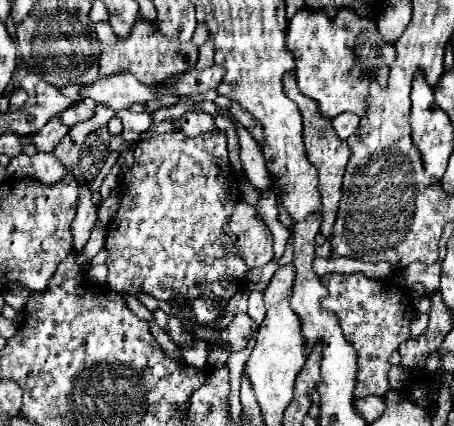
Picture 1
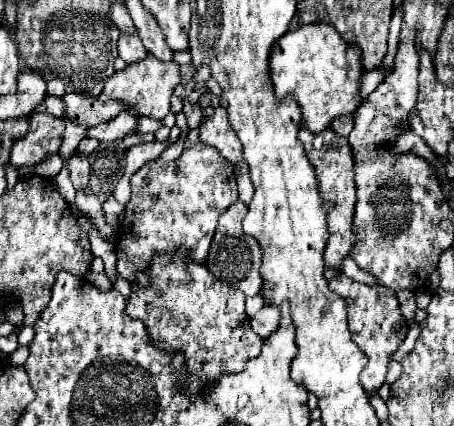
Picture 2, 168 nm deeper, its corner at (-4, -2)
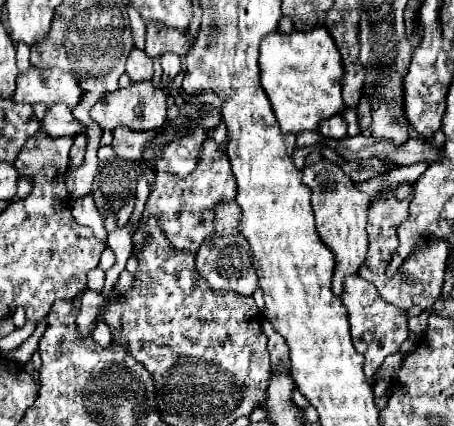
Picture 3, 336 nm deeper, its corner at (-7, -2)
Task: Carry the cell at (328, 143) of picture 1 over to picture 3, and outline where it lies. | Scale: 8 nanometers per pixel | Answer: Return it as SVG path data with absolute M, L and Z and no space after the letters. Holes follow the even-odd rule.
M320 159L318 163L306 165L302 169L304 185L312 189L312 207L316 215L316 229L320 233L320 239L334 251L336 255L336 269L332 279L332 291L340 295L342 283L346 275L354 275L358 267L366 259L368 251L368 237L366 237L366 209L370 203L370 197L356 189L354 181L342 171L340 165Z

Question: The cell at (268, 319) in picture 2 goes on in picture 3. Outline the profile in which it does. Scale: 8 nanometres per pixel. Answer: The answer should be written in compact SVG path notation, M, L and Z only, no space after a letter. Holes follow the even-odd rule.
M262 319L262 331L268 337L268 351L272 359L272 369L276 369L278 361L288 361L288 345L284 343L284 337L272 327L268 319Z

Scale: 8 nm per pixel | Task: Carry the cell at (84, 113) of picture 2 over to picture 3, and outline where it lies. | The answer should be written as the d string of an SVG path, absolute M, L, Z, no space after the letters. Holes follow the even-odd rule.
M56 103L52 109L48 109L44 121L42 121L42 129L52 135L52 137L62 137L62 135L78 135L86 131L86 125L80 123L72 111L68 111L68 107L64 103Z

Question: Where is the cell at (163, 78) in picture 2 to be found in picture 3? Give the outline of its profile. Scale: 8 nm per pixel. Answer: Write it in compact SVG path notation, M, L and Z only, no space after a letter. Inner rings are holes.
M132 83L126 89L116 89L112 93L106 93L102 101L98 101L90 109L90 117L100 125L104 131L112 131L118 125L126 125L134 131L148 131L162 127L166 123L166 109L168 109L168 93L164 89L140 89L140 83Z

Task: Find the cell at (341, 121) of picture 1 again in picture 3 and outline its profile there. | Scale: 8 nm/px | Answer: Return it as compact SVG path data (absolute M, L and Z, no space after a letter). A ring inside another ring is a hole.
M334 115L332 119L320 123L320 133L330 139L344 139L346 131L348 131L348 123L344 121L342 115Z

